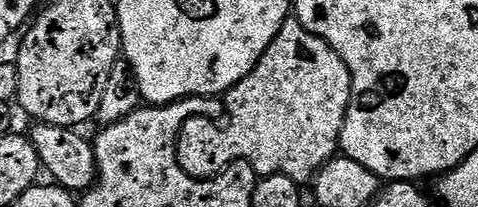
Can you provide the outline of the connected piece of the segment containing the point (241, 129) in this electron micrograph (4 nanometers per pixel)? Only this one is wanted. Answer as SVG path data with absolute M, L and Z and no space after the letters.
M295 19L285 21L276 38L266 47L262 59L223 98L226 116L224 125L210 117L191 117L182 123L176 140L176 158L186 175L206 181L216 176L234 161L245 161L254 167L257 178L286 175L301 183L315 178L322 166L337 156L342 135L342 123L352 94L352 80L346 63L318 35L306 31Z

